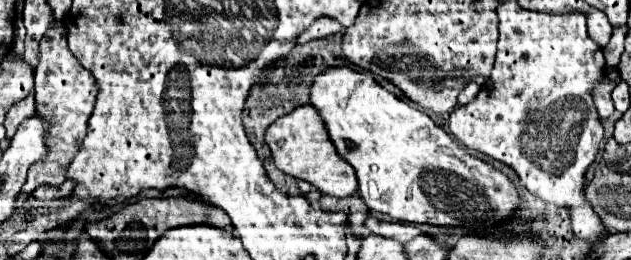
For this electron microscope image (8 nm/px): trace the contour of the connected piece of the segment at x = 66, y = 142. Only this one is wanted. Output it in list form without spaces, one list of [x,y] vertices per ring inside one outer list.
[[[53,26],[47,30],[47,34],[39,42],[39,62],[35,66],[35,102],[37,102],[37,114],[45,118],[51,128],[47,130],[47,158],[39,160],[35,166],[31,166],[27,182],[23,184],[23,194],[31,194],[37,186],[59,186],[65,182],[65,170],[71,162],[71,158],[79,150],[79,142],[87,134],[87,120],[93,112],[95,98],[97,98],[97,86],[95,78],[79,62],[73,58],[73,54],[67,48],[67,28],[65,26]]]

